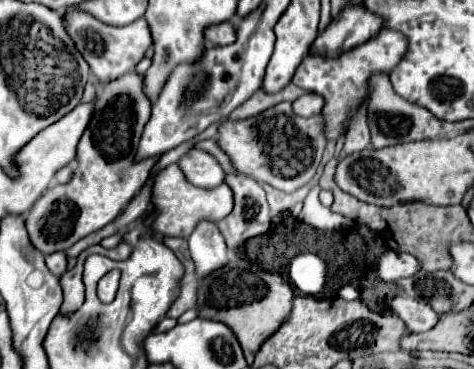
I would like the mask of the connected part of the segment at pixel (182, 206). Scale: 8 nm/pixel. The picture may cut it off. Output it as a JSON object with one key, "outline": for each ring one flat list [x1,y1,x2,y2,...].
{"outline":[[172,163,164,171,160,171,154,181,152,209,156,209,158,217,152,223,152,227,156,227,156,231,160,231,164,237,186,239,200,221,214,221,214,223,222,221,232,211,232,205,234,205,234,195,226,183,214,189,200,189,186,179,178,163]]}

